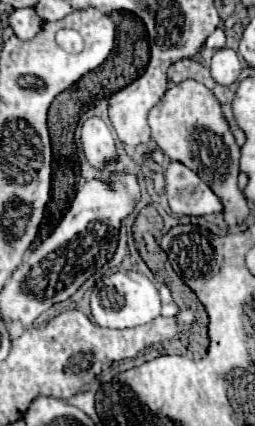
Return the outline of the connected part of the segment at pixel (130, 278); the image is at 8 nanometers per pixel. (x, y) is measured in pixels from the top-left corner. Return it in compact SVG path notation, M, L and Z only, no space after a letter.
M116 271L110 277L104 277L102 283L94 287L90 297L90 309L94 321L100 327L110 327L110 329L126 329L150 323L160 315L160 307L162 305L156 285L148 277L136 271Z

